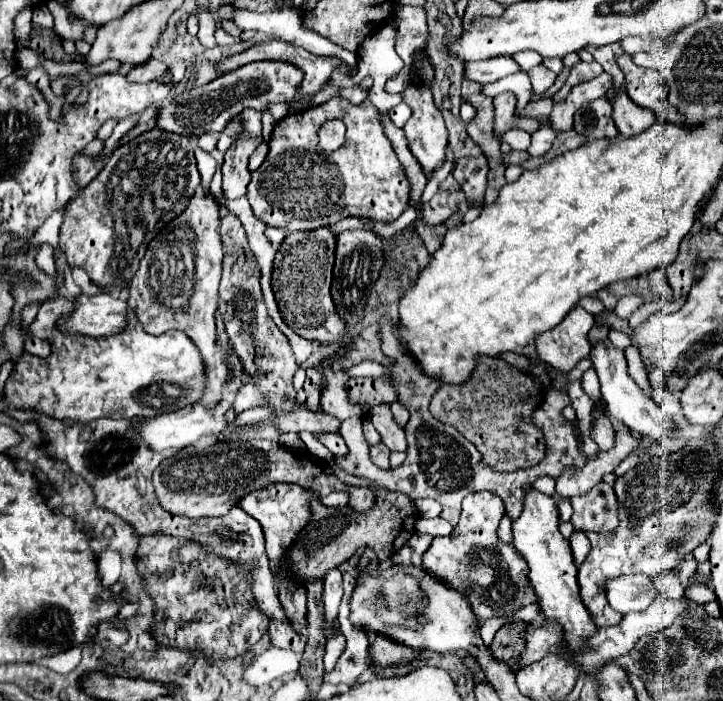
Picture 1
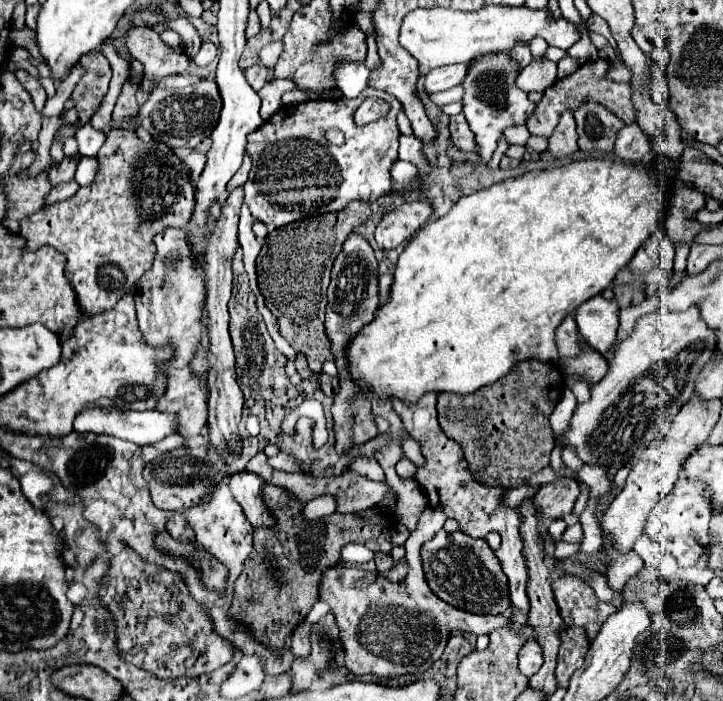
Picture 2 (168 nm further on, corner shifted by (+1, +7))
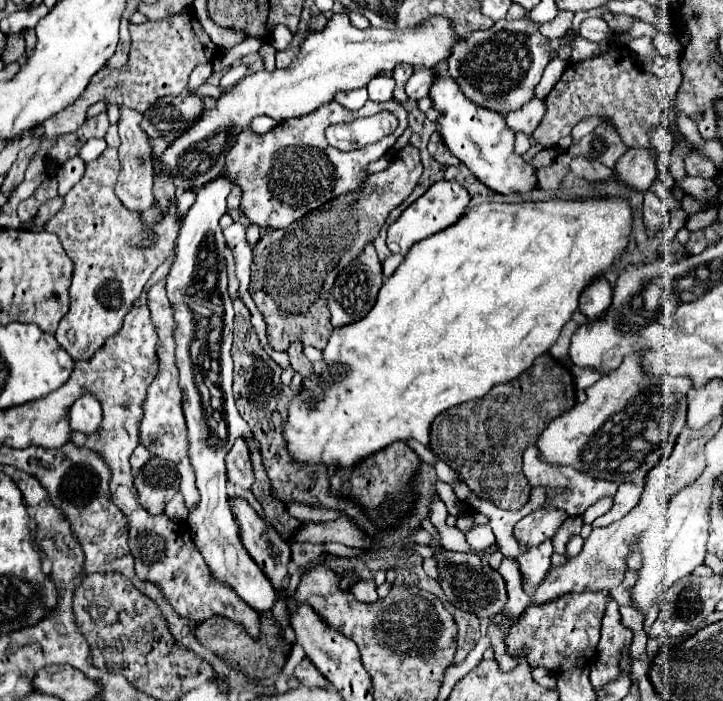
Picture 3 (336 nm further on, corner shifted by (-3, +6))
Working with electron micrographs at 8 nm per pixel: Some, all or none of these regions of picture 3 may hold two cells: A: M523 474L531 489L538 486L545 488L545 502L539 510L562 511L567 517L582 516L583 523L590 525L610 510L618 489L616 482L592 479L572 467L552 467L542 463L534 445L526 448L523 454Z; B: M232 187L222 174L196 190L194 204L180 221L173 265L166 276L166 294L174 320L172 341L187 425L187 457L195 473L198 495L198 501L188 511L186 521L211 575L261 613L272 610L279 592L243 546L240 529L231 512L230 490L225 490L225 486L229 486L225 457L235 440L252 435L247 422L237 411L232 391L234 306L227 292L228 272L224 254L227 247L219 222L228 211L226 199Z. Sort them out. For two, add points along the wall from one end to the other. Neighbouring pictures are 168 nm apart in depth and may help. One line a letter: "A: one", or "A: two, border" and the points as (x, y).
A: two, border (612, 497), (600, 498), (582, 515)
B: one

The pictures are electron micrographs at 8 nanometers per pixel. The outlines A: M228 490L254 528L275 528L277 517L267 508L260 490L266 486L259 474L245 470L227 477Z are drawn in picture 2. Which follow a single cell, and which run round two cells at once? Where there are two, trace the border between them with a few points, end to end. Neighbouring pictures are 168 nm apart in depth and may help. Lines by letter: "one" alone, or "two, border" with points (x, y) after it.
A: one

